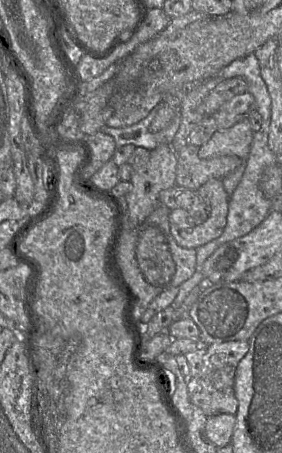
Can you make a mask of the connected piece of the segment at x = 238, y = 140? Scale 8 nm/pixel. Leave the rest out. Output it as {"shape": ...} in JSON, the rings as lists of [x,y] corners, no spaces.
{"shape":[[[244,118],[230,128],[217,130],[207,143],[199,147],[198,157],[208,159],[221,155],[235,155],[246,159],[253,134],[249,119]]]}

